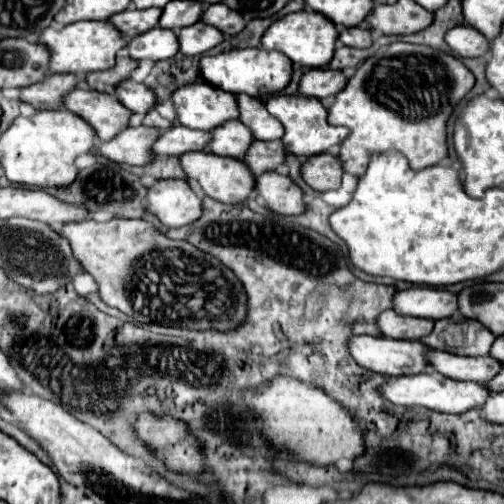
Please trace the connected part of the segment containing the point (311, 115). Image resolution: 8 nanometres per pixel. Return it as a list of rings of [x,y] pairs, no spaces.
[[[272,96],[268,102],[266,102],[266,108],[272,116],[276,116],[284,128],[286,128],[286,134],[282,138],[286,150],[294,156],[316,156],[316,154],[322,154],[322,152],[328,152],[330,148],[342,144],[342,140],[348,136],[350,130],[342,128],[342,126],[332,126],[326,122],[326,108],[320,100],[314,100],[314,98],[306,98],[306,96]]]

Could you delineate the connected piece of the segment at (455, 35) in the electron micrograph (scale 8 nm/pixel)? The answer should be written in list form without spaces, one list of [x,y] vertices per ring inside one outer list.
[[[456,26],[446,32],[446,44],[462,58],[486,56],[490,50],[490,42],[470,26]]]

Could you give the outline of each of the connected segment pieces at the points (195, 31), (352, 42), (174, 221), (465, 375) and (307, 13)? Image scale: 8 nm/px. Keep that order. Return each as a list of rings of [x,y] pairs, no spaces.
[[[196,22],[192,26],[186,26],[178,32],[178,40],[180,40],[180,52],[186,56],[200,56],[208,50],[212,50],[214,46],[218,46],[224,36],[222,32],[218,32],[218,28]]]
[[[358,26],[354,28],[344,28],[340,32],[340,42],[352,48],[370,48],[372,46],[372,36],[368,30],[362,30]]]
[[[158,180],[148,190],[148,210],[160,218],[160,222],[168,228],[180,228],[192,224],[202,216],[202,198],[192,192],[186,180]]]
[[[432,350],[428,354],[428,360],[436,372],[452,380],[472,380],[478,384],[490,382],[502,368],[502,362],[494,360],[492,356],[468,358],[468,356],[456,356],[450,352],[442,352],[442,350]]]
[[[302,10],[302,12],[292,12],[282,20],[276,20],[262,36],[262,46],[266,50],[278,50],[286,54],[294,64],[306,68],[322,68],[328,66],[334,56],[336,38],[338,38],[338,30],[330,20],[326,20],[326,16],[314,10]]]

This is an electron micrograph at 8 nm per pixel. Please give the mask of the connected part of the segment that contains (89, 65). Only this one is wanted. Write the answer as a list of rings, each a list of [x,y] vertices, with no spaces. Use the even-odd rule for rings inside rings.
[[[74,22],[64,26],[60,32],[54,28],[46,28],[40,34],[40,42],[52,50],[50,72],[52,74],[88,74],[96,70],[106,70],[114,66],[116,52],[126,46],[124,36],[112,26],[112,22]]]

